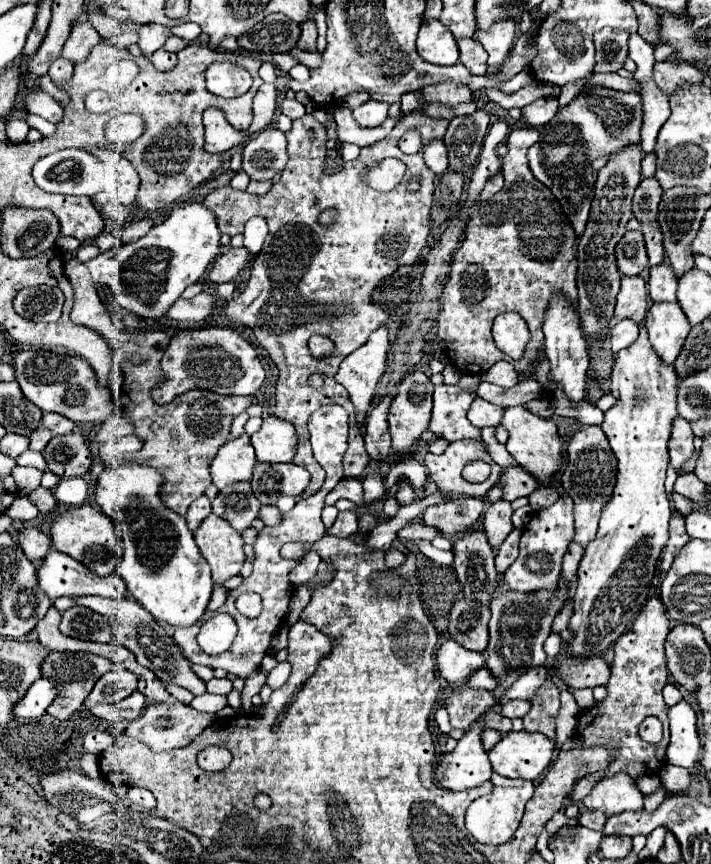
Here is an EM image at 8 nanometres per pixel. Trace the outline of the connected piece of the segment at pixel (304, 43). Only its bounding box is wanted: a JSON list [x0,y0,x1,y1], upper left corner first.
[298,20,318,52]

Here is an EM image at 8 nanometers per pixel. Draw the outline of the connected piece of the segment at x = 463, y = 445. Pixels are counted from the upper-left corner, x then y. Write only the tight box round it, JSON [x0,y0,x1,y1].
[424,440,502,496]

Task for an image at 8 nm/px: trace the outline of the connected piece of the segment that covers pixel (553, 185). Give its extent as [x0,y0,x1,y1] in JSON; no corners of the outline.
[528,88,642,236]

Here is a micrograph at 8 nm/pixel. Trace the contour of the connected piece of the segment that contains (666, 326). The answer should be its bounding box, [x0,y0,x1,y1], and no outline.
[644,302,690,364]

